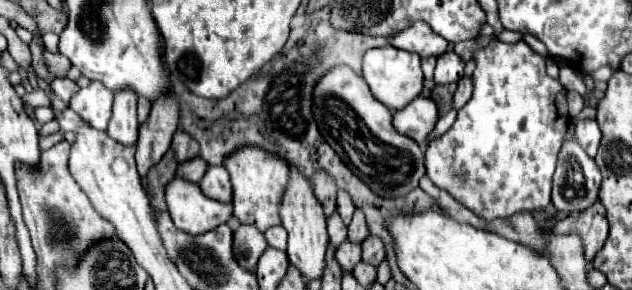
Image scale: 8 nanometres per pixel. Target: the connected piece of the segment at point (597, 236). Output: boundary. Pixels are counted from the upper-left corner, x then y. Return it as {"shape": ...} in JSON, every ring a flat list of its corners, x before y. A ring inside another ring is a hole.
{"shape":[[600,201,590,205,586,211,578,211,578,215,566,215,556,223,558,233,578,233,584,241,586,259,592,263,594,255,600,251,608,237,608,219,606,209]]}

